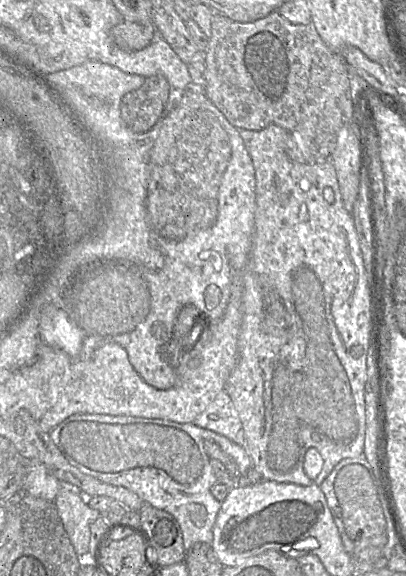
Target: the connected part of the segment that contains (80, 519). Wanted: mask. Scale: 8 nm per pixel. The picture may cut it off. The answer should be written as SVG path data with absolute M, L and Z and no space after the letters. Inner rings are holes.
M62 484L53 502L80 560L80 557L89 552L90 525L100 517L100 514L90 508L86 496L72 486Z

